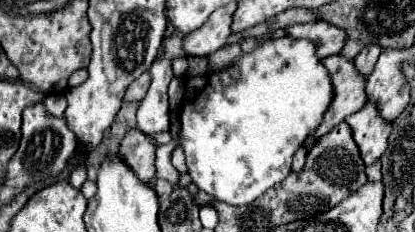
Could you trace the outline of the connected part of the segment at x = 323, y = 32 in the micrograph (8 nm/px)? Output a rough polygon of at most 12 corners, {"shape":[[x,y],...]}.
{"shape":[[324,21],[292,25],[288,35],[312,39],[318,57],[340,53],[344,31]]}

